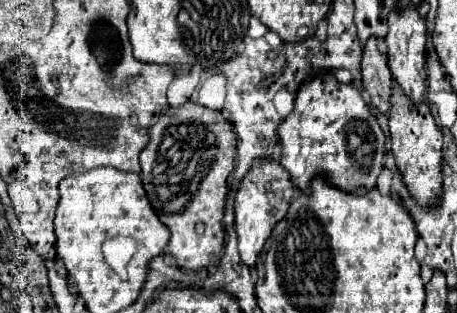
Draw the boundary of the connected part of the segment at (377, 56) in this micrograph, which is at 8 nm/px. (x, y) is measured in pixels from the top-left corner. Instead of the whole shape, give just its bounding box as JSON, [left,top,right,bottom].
[361,38,393,116]

